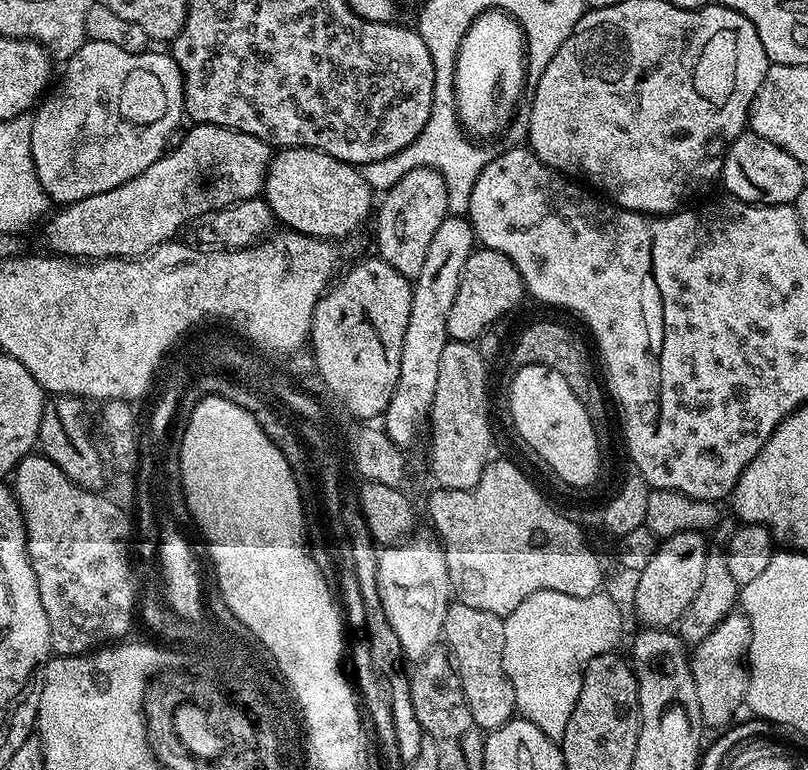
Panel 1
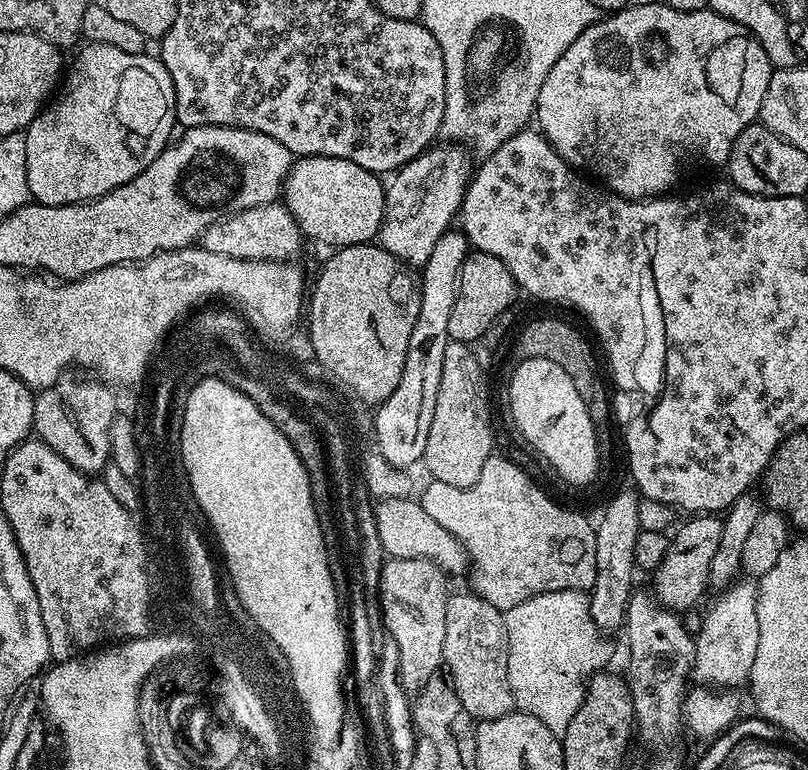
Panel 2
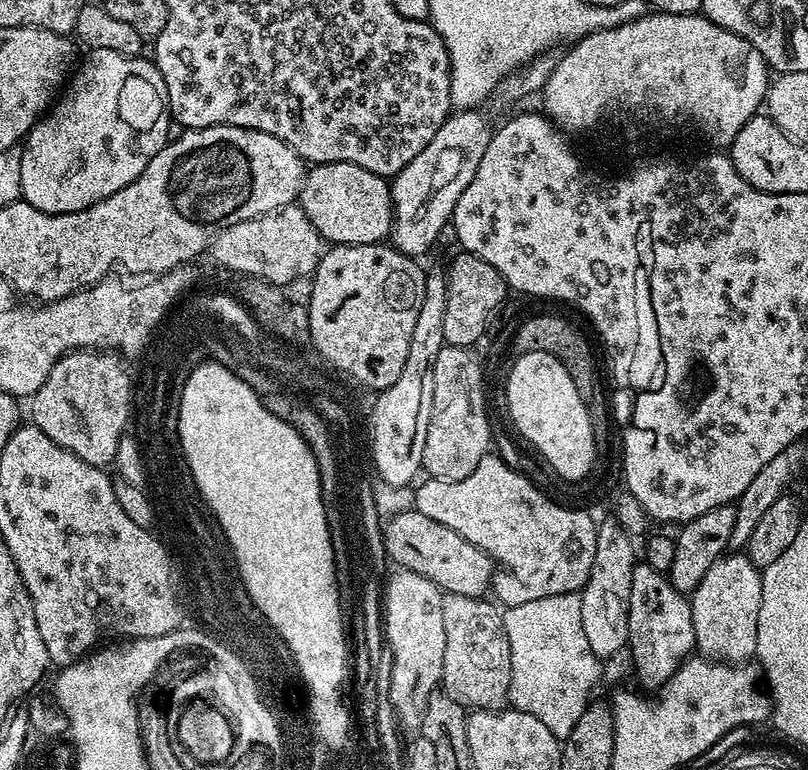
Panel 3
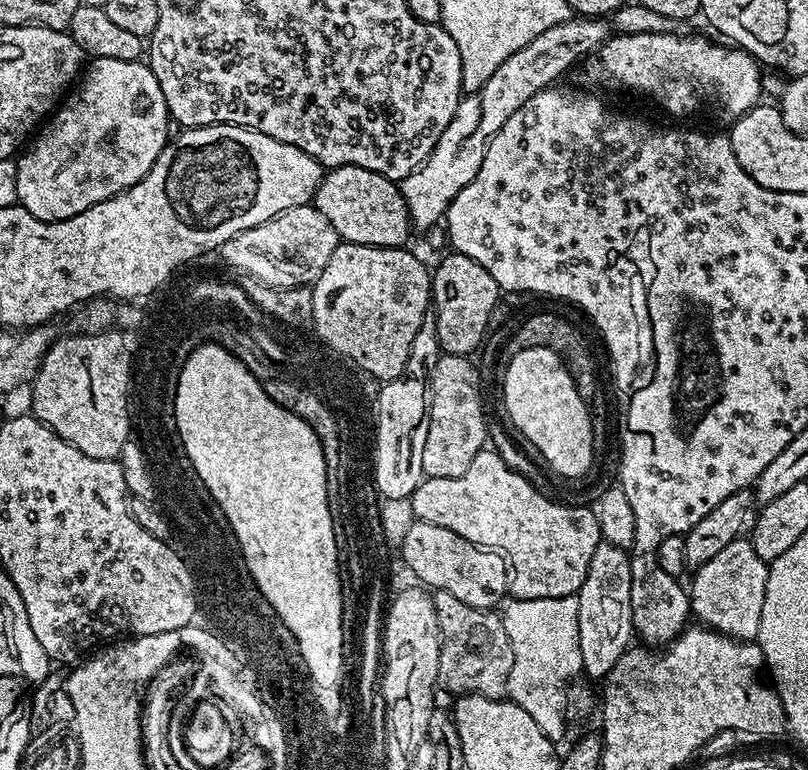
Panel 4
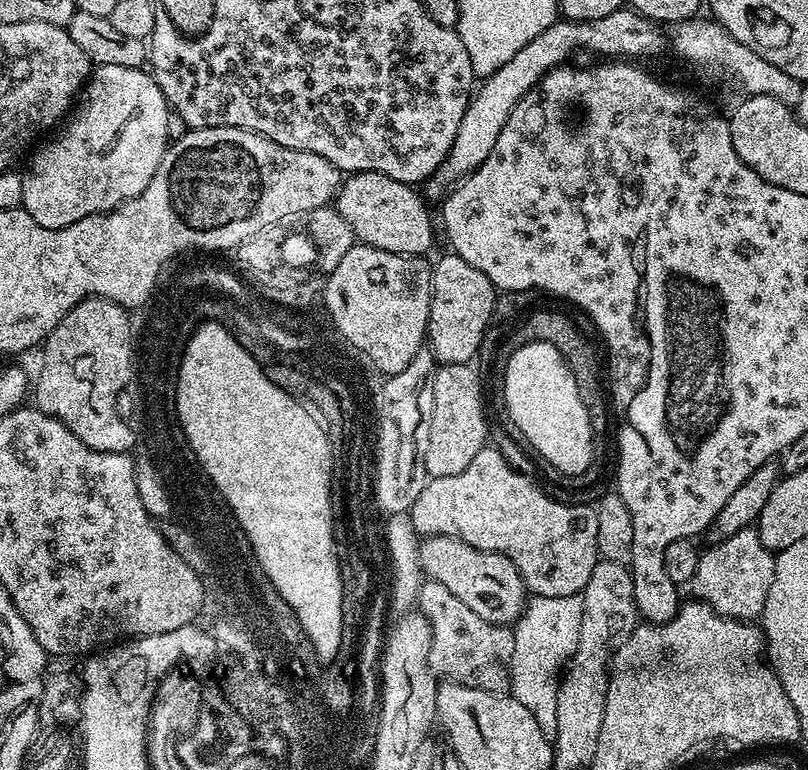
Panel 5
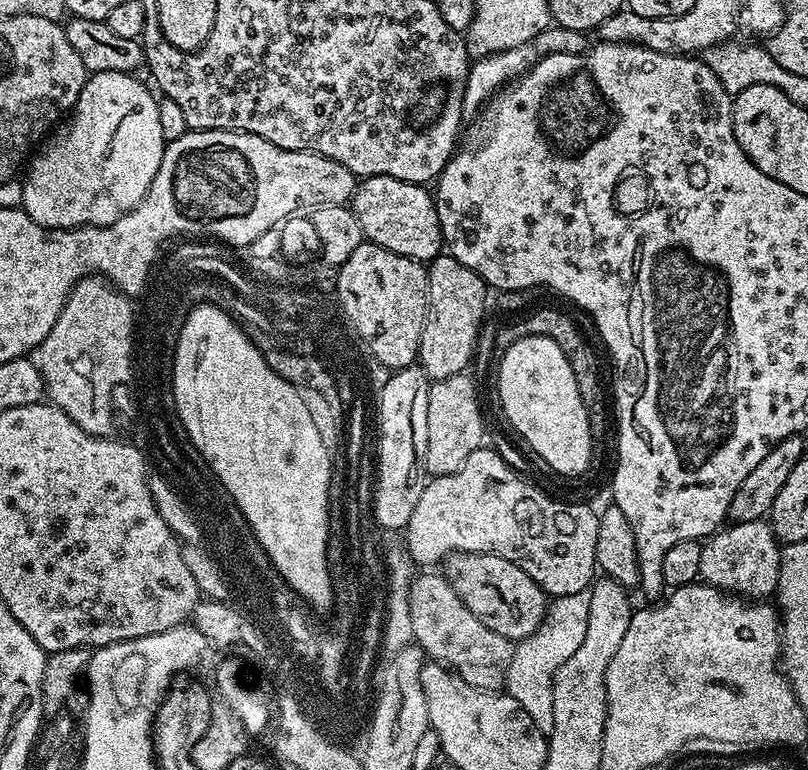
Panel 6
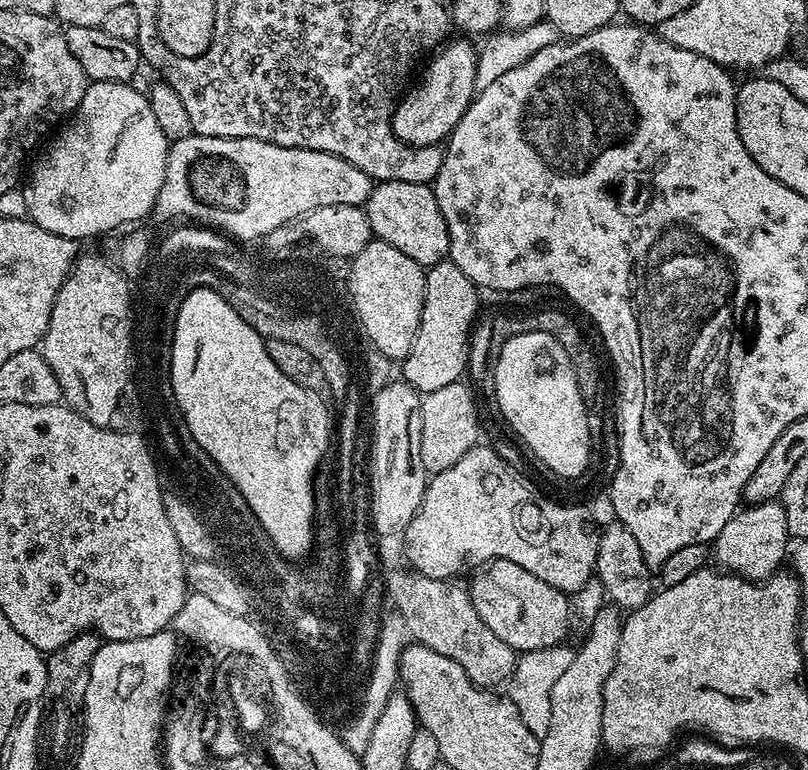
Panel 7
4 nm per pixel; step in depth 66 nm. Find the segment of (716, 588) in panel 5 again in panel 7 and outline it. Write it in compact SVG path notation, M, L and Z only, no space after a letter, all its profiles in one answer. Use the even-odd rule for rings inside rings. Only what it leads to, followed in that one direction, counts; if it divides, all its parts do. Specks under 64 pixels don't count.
M778 502L741 507L732 515L730 522L726 522L726 526L722 526L722 534L718 534L718 538L714 541L714 560L717 560L715 563L723 571L743 576L744 579L753 582L766 580L769 576L779 573L781 571L780 563L783 560L785 563L789 552L790 537L786 526L786 510Z

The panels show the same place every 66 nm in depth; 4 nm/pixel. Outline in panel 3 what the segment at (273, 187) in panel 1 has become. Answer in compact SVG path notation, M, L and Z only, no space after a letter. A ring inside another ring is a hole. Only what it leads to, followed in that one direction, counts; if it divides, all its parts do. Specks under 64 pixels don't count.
M350 162L314 164L307 169L298 197L300 208L310 218L321 241L333 244L378 244L389 239L392 231L392 190L385 177Z

